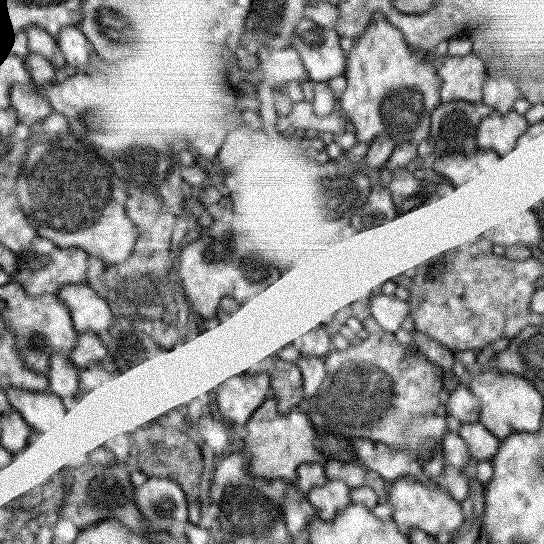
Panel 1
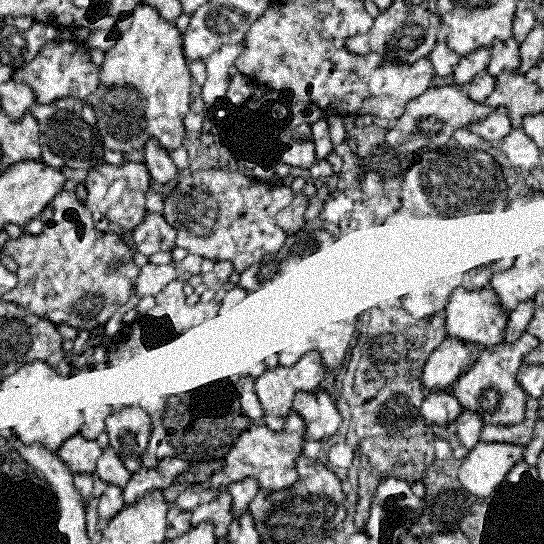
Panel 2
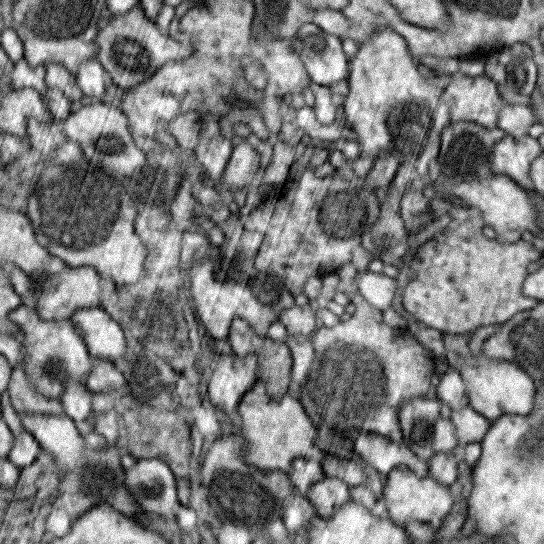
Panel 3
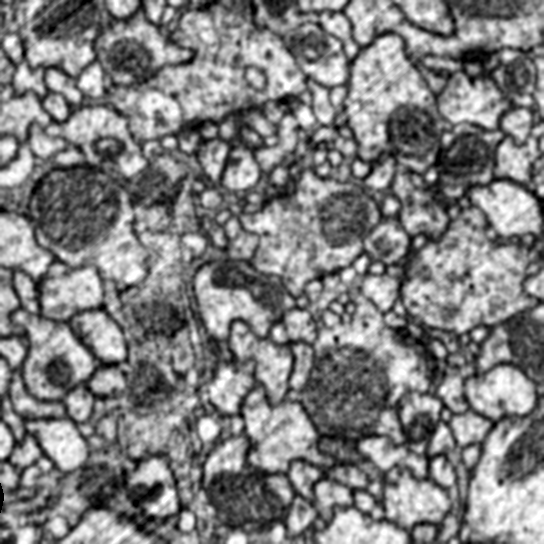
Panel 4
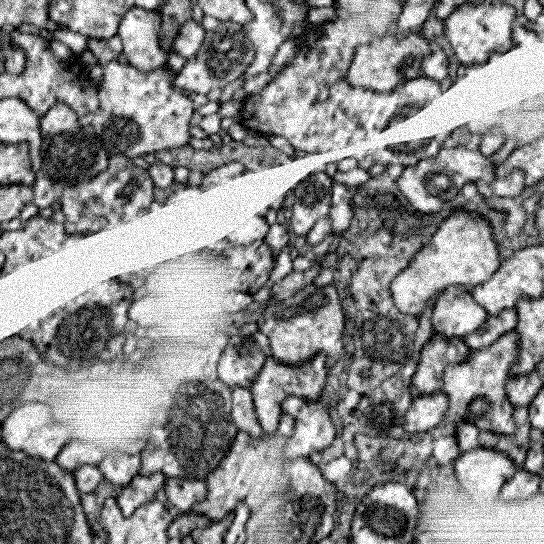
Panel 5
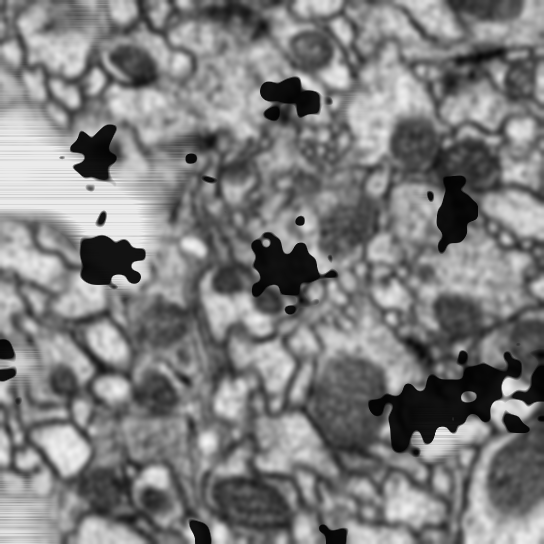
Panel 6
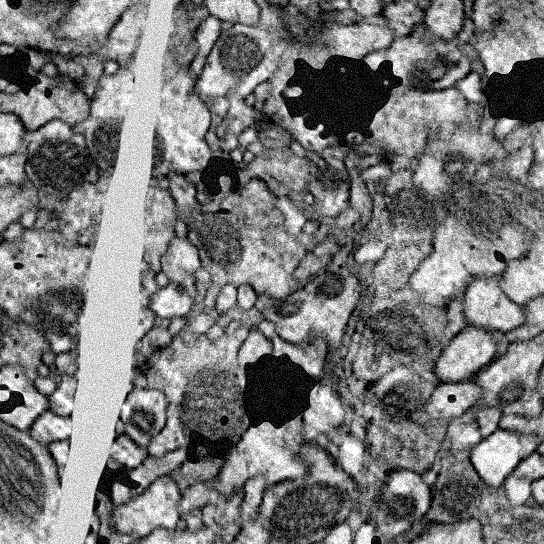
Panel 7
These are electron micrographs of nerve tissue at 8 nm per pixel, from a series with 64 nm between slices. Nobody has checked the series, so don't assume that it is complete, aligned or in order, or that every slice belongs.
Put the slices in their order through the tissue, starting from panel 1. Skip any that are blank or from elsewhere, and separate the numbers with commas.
1, 3, 4, 2, 6, 7, 5

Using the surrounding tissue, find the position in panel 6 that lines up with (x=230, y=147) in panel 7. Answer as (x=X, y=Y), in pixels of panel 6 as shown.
(x=326, y=144)

